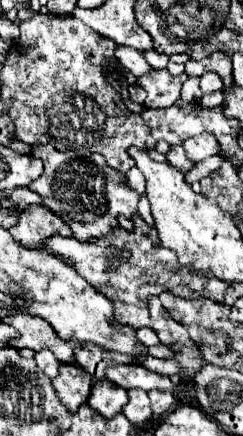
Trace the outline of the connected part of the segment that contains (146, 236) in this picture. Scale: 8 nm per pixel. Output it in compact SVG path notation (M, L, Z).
M135 214L133 222L133 232L115 226L115 232L109 232L109 238L87 242L75 240L73 236L51 236L45 240L45 246L55 254L67 258L79 276L83 276L111 300L115 308L115 318L111 324L115 326L129 326L133 330L149 326L149 296L159 296L161 292L171 292L181 298L209 298L213 302L223 302L227 290L227 284L223 280L211 272L199 272L195 268L181 266L175 252L159 244L155 226L149 226L143 218L139 218L139 214Z

